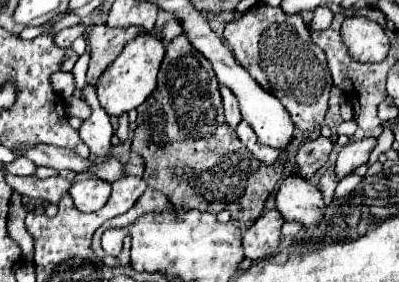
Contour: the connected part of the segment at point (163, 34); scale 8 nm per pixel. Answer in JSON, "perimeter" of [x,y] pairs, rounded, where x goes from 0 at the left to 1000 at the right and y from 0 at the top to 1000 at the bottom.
{"perimeter":[[[421,71],[421,78],[416,78],[416,92],[396,113],[396,128],[401,128],[411,149],[426,149],[431,135],[451,128],[451,85],[446,85],[441,71]]]}

